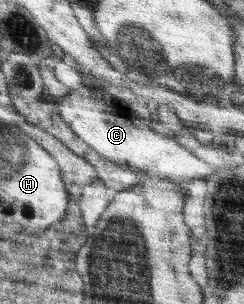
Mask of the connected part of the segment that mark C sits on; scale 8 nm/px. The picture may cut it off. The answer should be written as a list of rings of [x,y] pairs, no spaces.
[[[83,85],[82,88],[69,92],[62,100],[58,102],[58,110],[62,110],[62,118],[66,118],[66,122],[70,122],[70,127],[73,130],[78,130],[79,138],[86,138],[85,142],[93,147],[93,150],[98,152],[98,155],[104,156],[108,161],[113,161],[118,166],[124,169],[139,171],[141,174],[146,174],[148,179],[160,178],[165,180],[186,182],[190,179],[198,177],[207,178],[212,173],[215,174],[216,168],[213,165],[208,165],[200,160],[192,152],[180,146],[175,139],[166,138],[158,132],[151,130],[146,120],[138,117],[136,112],[132,112],[125,103],[117,100],[103,92],[98,87],[90,87]]]

